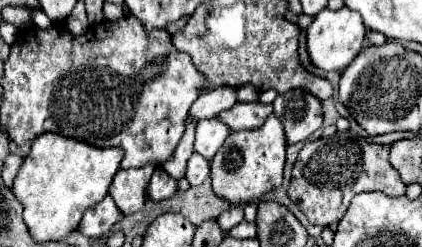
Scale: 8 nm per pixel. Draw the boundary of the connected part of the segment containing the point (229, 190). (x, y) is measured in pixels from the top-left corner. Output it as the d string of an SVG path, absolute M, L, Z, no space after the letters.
M271 115L263 127L253 131L233 131L217 155L211 159L211 181L217 197L231 205L249 203L283 183L287 137L281 121Z

